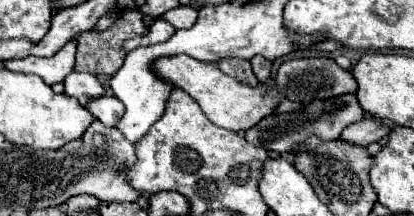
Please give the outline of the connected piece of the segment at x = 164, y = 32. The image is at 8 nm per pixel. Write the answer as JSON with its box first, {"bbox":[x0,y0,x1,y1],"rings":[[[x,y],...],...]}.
{"bbox":[123,18,175,54],"rings":[[[157,18],[157,20],[151,24],[151,28],[149,28],[149,34],[147,34],[147,36],[139,36],[139,38],[127,40],[127,42],[123,44],[123,50],[125,50],[125,54],[127,54],[129,50],[133,50],[133,48],[137,48],[137,46],[149,46],[149,44],[163,42],[163,40],[165,40],[165,38],[169,38],[173,32],[175,32],[175,28],[173,28],[169,22],[165,22],[165,20]]]}

